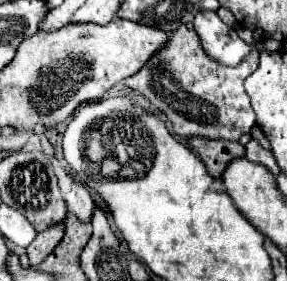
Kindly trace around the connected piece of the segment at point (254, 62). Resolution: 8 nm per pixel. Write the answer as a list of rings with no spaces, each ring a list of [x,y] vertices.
[[[181,24],[167,40],[161,52],[149,58],[149,64],[137,74],[129,76],[125,84],[135,92],[149,98],[173,126],[173,132],[181,138],[223,138],[237,142],[243,134],[249,134],[255,126],[255,112],[245,94],[243,82],[259,66],[259,52],[253,50],[239,66],[229,68],[213,62],[205,56],[195,30]]]

